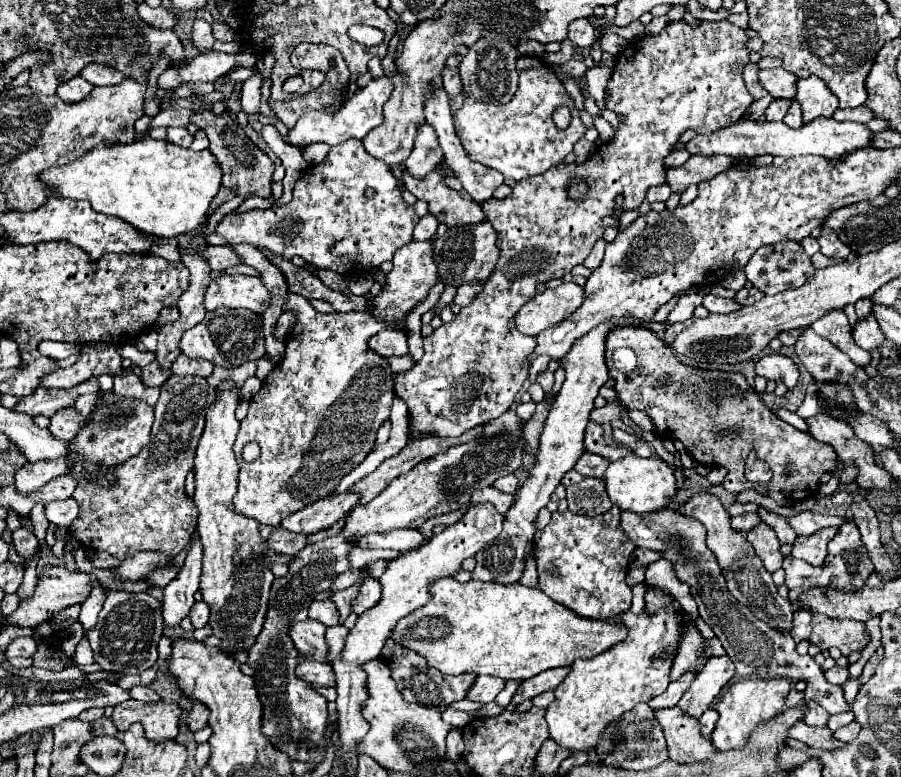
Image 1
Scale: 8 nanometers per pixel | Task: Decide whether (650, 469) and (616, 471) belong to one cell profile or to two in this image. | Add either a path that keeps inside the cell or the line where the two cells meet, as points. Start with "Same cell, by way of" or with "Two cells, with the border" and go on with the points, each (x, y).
Same cell, by way of (633, 474)

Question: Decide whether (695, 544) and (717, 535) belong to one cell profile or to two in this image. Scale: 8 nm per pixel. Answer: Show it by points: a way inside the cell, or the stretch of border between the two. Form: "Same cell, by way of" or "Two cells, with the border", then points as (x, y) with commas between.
Two cells, with the border (676, 509), (685, 516), (697, 519), (706, 528), (707, 546), (717, 559), (729, 590)

